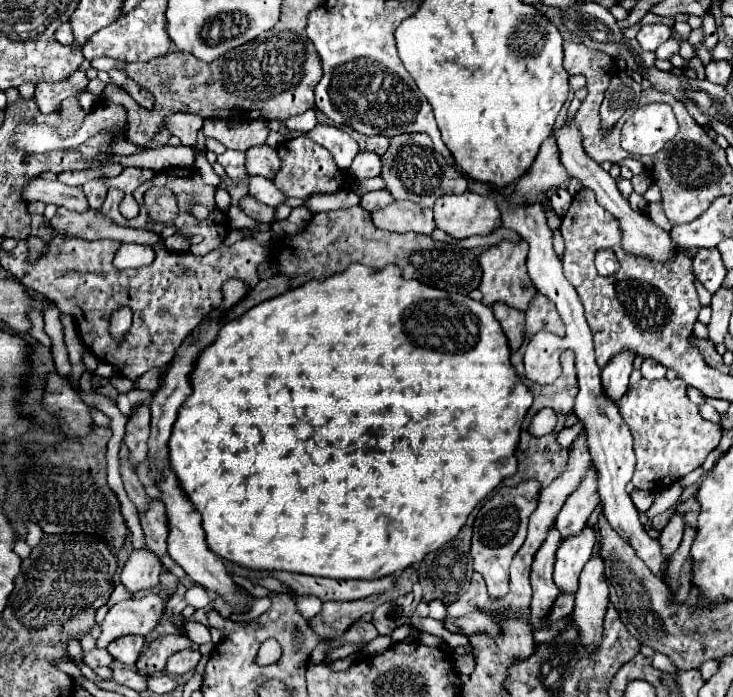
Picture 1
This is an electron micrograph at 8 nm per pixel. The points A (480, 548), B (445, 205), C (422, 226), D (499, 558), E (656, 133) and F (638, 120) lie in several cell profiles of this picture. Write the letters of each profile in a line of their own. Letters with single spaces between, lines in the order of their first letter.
A D
B
C
E F

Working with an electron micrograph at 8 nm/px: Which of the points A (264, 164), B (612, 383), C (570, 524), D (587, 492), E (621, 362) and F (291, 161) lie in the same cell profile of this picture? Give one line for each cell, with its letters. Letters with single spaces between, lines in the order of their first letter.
A
B E
C D
F

